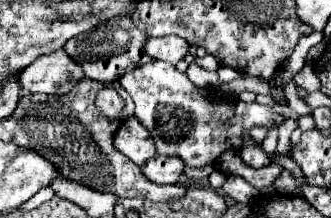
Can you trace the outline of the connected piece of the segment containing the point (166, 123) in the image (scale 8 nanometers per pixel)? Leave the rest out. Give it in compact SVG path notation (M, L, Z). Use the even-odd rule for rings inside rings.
M154 61L154 63L142 65L140 69L134 69L132 73L126 73L120 79L120 85L134 99L136 117L152 133L156 141L156 153L166 155L166 157L180 157L186 167L204 167L204 165L214 163L228 149L234 149L234 151L242 149L244 135L256 125L266 127L266 129L278 127L278 125L266 125L266 105L228 101L216 91L200 89L188 79L186 73L180 73L172 63L166 63L166 61Z

